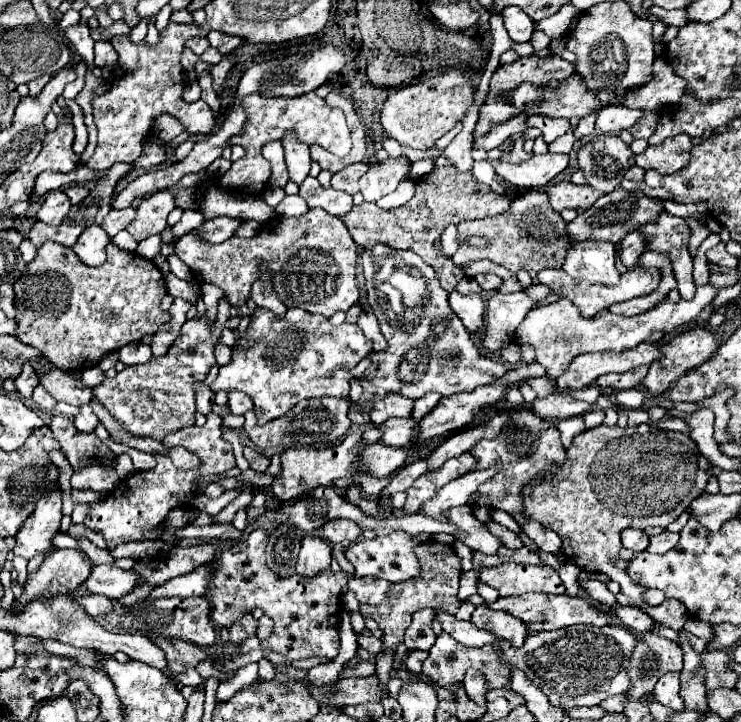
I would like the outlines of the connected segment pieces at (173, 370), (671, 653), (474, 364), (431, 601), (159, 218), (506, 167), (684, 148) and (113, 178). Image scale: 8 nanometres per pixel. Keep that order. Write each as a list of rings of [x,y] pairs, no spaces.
[[[223,299],[219,303],[219,315],[215,325],[207,325],[207,317],[191,319],[181,327],[181,337],[169,347],[163,357],[151,357],[149,363],[125,367],[113,379],[105,379],[93,389],[99,403],[117,417],[117,423],[125,425],[133,435],[153,437],[163,441],[163,437],[181,427],[195,425],[195,381],[205,381],[209,369],[215,365],[213,345],[219,341],[221,329],[229,319],[229,303]]]
[[[637,633],[641,641],[637,641],[637,649],[633,649],[629,679],[631,687],[627,695],[633,699],[643,699],[653,693],[655,681],[659,681],[669,671],[683,669],[683,653],[681,647],[657,633]]]
[[[375,245],[371,251],[365,251],[361,259],[367,301],[387,339],[385,353],[371,351],[367,355],[371,365],[365,377],[361,377],[363,395],[357,401],[363,413],[371,411],[375,397],[385,397],[387,393],[401,393],[413,401],[431,391],[449,397],[473,391],[479,385],[489,385],[517,367],[497,363],[477,349],[471,335],[461,325],[461,319],[449,309],[449,293],[441,289],[435,271],[423,263],[419,255]]]
[[[429,541],[429,543],[417,545],[415,553],[417,553],[417,559],[421,561],[421,577],[393,583],[393,589],[389,589],[393,593],[393,597],[389,597],[389,601],[385,601],[385,605],[361,605],[361,613],[365,613],[367,617],[373,617],[379,623],[379,627],[385,633],[385,645],[391,649],[397,649],[397,645],[401,643],[403,631],[409,627],[407,619],[411,619],[411,615],[415,611],[429,607],[429,609],[445,609],[451,615],[455,615],[461,605],[461,601],[457,597],[461,563],[459,563],[455,549],[451,545]]]
[[[159,191],[137,207],[135,221],[127,227],[127,231],[137,239],[143,241],[149,235],[157,235],[167,227],[167,215],[175,209],[173,193],[171,191]]]
[[[475,149],[473,151],[475,161],[489,161],[495,169],[495,173],[521,189],[541,189],[549,185],[549,181],[559,175],[567,163],[567,155],[557,155],[557,153],[545,153],[545,155],[533,155],[529,161],[523,163],[505,163],[499,159],[489,159],[485,149]]]
[[[677,135],[669,141],[663,141],[661,145],[649,145],[641,155],[635,155],[629,163],[669,175],[683,169],[689,163],[691,147],[693,143],[689,135]]]
[[[117,163],[117,165],[113,165],[111,169],[107,169],[107,171],[95,181],[95,185],[93,185],[93,189],[89,191],[89,195],[87,195],[81,203],[77,203],[77,205],[71,207],[67,219],[65,219],[59,227],[51,227],[51,225],[45,225],[45,223],[39,223],[39,221],[37,221],[37,223],[31,227],[31,231],[27,233],[27,239],[29,239],[35,247],[41,247],[47,239],[51,239],[51,241],[55,241],[55,243],[61,243],[61,245],[65,245],[65,247],[71,247],[71,245],[77,241],[77,237],[79,237],[89,225],[93,225],[93,223],[101,225],[101,223],[103,223],[105,215],[107,215],[109,209],[111,209],[111,197],[113,197],[113,191],[115,191],[119,179],[125,177],[131,169],[133,169],[131,163]]]

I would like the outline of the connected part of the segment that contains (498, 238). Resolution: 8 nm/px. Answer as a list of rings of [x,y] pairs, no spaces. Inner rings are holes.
[[[527,191],[525,195],[517,197],[509,211],[505,211],[499,217],[485,217],[479,221],[463,221],[457,225],[458,234],[466,237],[477,235],[485,237],[485,248],[471,247],[467,241],[463,241],[457,249],[457,253],[451,257],[457,265],[465,265],[467,261],[479,261],[489,259],[495,265],[507,267],[513,273],[519,271],[541,271],[547,267],[561,269],[565,263],[567,249],[571,247],[567,223],[561,219],[561,215],[551,207],[547,193],[543,191]]]

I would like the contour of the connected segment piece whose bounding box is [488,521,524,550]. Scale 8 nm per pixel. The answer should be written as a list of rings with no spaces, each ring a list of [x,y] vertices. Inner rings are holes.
[[[494,521],[493,524],[489,523],[488,527],[490,531],[496,537],[498,537],[501,540],[502,544],[505,545],[507,548],[515,550],[524,546],[519,536],[516,533],[509,531],[506,527]]]

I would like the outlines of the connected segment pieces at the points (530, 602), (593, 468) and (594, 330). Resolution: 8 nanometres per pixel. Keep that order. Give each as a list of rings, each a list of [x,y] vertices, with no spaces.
[[[525,593],[519,597],[499,597],[495,603],[489,605],[495,611],[505,611],[517,619],[521,619],[529,631],[539,633],[539,631],[553,631],[569,625],[607,625],[611,623],[611,613],[601,613],[589,601],[581,597],[569,597],[569,595],[545,595],[545,593]]]
[[[599,425],[599,427],[593,427],[593,429],[587,429],[587,431],[579,433],[579,435],[573,439],[573,445],[567,449],[567,457],[565,457],[565,463],[563,463],[563,465],[555,467],[551,475],[545,475],[543,479],[539,479],[539,481],[535,481],[535,483],[529,483],[529,485],[525,487],[523,509],[525,509],[525,517],[529,517],[529,519],[533,519],[533,521],[539,521],[543,527],[553,529],[553,531],[561,537],[561,541],[563,541],[563,549],[561,549],[561,551],[563,551],[563,555],[565,555],[573,565],[577,565],[579,569],[589,571],[589,573],[599,571],[599,573],[609,575],[611,581],[617,581],[617,583],[621,585],[621,591],[623,591],[627,597],[631,597],[633,603],[637,603],[639,607],[647,607],[647,603],[643,601],[645,587],[637,585],[637,583],[627,575],[625,569],[617,569],[617,567],[613,565],[613,561],[617,559],[617,553],[619,553],[619,549],[621,549],[621,531],[627,529],[627,527],[633,527],[633,529],[647,529],[647,527],[655,527],[655,525],[657,525],[657,527],[667,527],[669,523],[673,523],[673,521],[689,507],[689,503],[691,503],[695,497],[699,497],[699,495],[705,491],[707,479],[709,479],[711,475],[713,475],[713,465],[699,453],[695,441],[691,441],[691,437],[685,435],[685,433],[675,433],[675,431],[667,431],[667,433],[665,433],[665,431],[661,431],[661,429],[657,429],[657,427],[651,427],[651,425],[625,427],[625,429],[621,429],[619,425],[615,425],[615,427]]]
[[[707,283],[705,287],[697,287],[697,293],[691,301],[685,301],[685,299],[681,299],[679,303],[663,301],[661,305],[657,305],[641,315],[635,315],[635,317],[613,315],[609,309],[599,311],[593,317],[581,317],[579,309],[569,299],[559,299],[557,303],[531,309],[527,313],[527,317],[523,319],[523,323],[517,327],[515,341],[519,341],[519,345],[523,345],[523,343],[533,345],[535,353],[537,353],[537,363],[541,363],[547,369],[549,379],[555,381],[555,377],[559,377],[579,353],[633,349],[641,341],[645,341],[653,331],[671,333],[673,329],[687,325],[693,317],[697,317],[703,311],[705,305],[709,305],[713,301],[715,293],[717,293],[715,287],[711,283]]]

